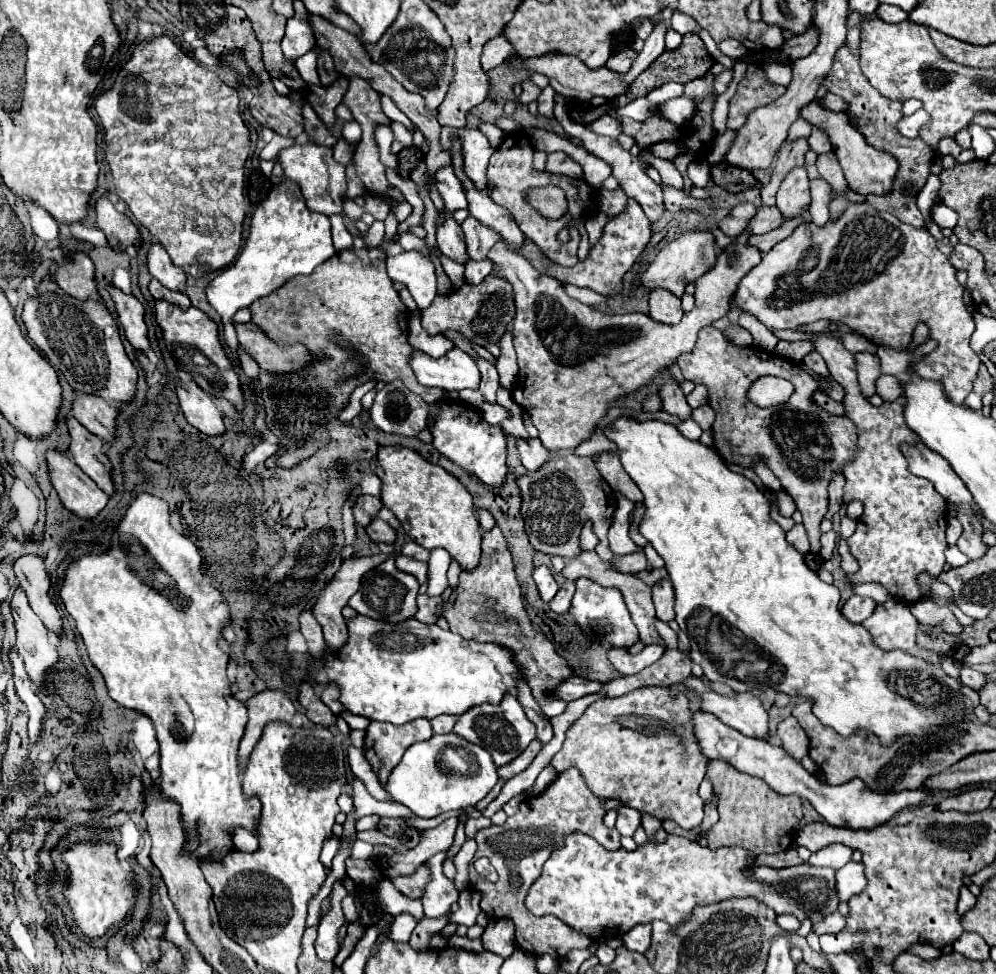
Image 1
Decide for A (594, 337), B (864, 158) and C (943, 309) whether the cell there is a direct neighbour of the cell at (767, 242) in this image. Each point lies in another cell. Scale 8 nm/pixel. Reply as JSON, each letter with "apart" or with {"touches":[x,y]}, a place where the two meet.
{"A":{"touches":[754,245]},"B":"apart","C":{"touches":[786,237]}}

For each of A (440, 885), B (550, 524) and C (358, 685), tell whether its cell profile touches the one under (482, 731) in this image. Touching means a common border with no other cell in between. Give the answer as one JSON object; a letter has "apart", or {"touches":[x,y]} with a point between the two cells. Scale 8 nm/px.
{"A":"apart","B":"apart","C":{"touches":[485,703]}}

